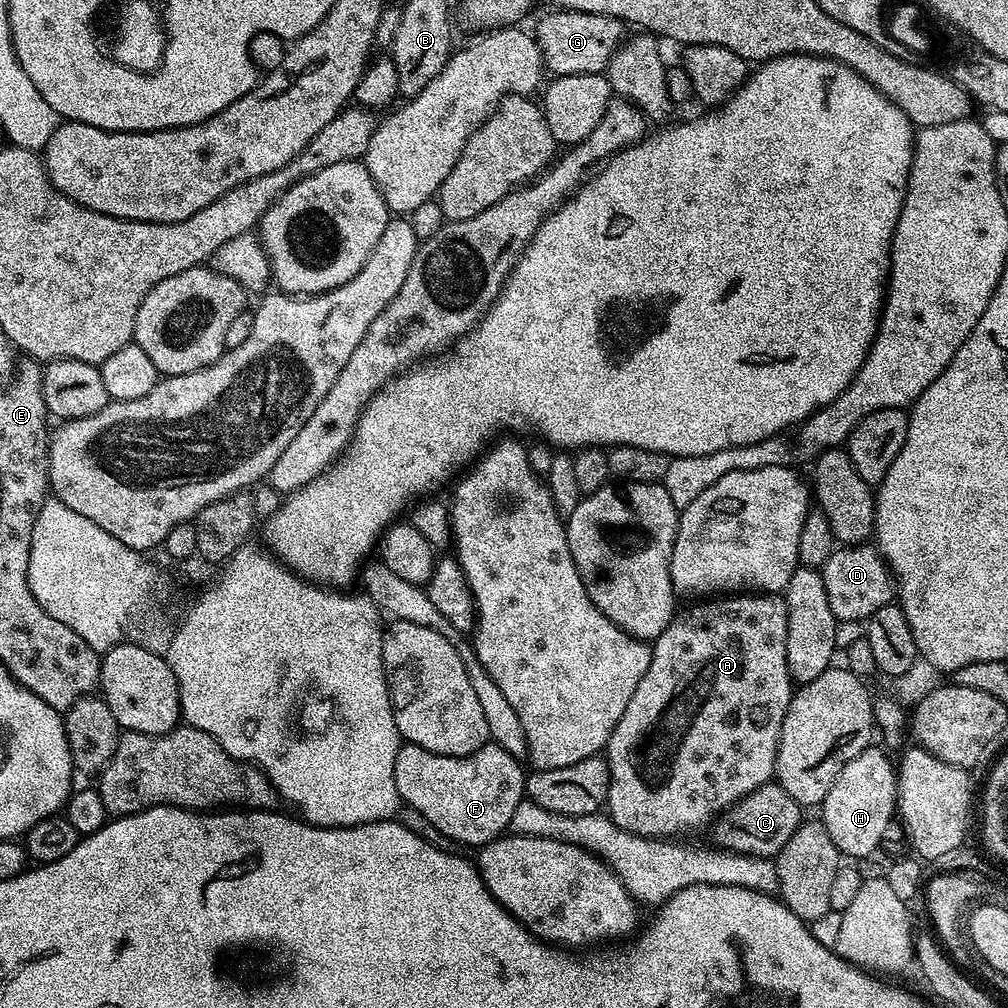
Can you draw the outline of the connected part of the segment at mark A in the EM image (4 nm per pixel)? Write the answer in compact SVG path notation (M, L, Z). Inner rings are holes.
M732 594L727 598L712 598L707 602L696 602L693 608L681 611L672 617L670 626L651 645L652 657L630 706L618 718L618 726L608 739L606 759L610 770L610 790L606 801L606 812L613 823L634 835L655 838L684 838L687 832L707 829L721 814L734 807L746 794L758 790L758 786L769 783L776 774L776 751L782 722L792 701L794 681L786 662L786 630L788 629L788 607L780 594Z

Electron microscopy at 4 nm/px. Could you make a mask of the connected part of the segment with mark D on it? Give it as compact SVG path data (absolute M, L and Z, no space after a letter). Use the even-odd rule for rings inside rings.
M871 543L837 547L830 558L826 558L819 574L826 586L826 602L830 602L830 610L834 610L837 621L864 622L883 604L893 603L894 577Z

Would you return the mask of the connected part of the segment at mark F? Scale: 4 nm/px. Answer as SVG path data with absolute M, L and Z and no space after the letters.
M401 743L398 758L394 762L394 782L401 801L408 804L429 824L444 836L457 840L460 844L483 846L509 831L509 824L515 807L525 799L525 769L520 769L521 761L506 754L502 746L487 743L469 756L443 756L430 750L422 750L417 744Z

